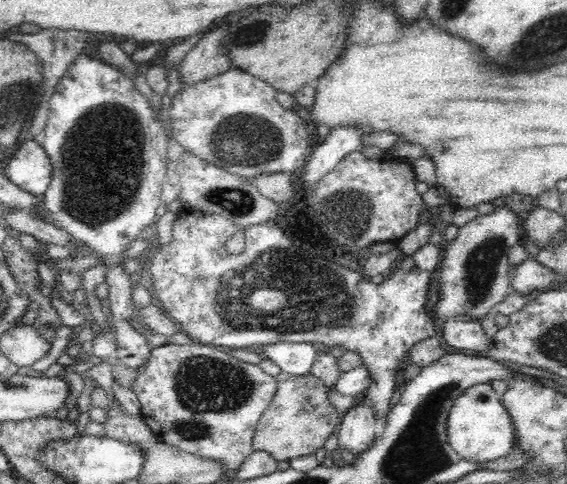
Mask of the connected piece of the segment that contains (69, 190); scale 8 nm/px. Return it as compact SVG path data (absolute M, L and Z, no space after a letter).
M82 54L67 69L56 91L50 96L47 122L40 136L41 145L52 165L51 181L41 197L41 206L54 219L49 224L70 234L71 241L84 248L85 253L99 256L101 264L109 266L104 283L108 285L112 328L117 332L116 357L122 365L137 370L148 362L152 348L147 337L130 325L136 308L131 297L134 290L130 283L132 278L124 273L124 251L144 228L158 221L156 210L161 203L160 193L168 168L166 131L150 102L136 89L133 80L118 68Z

